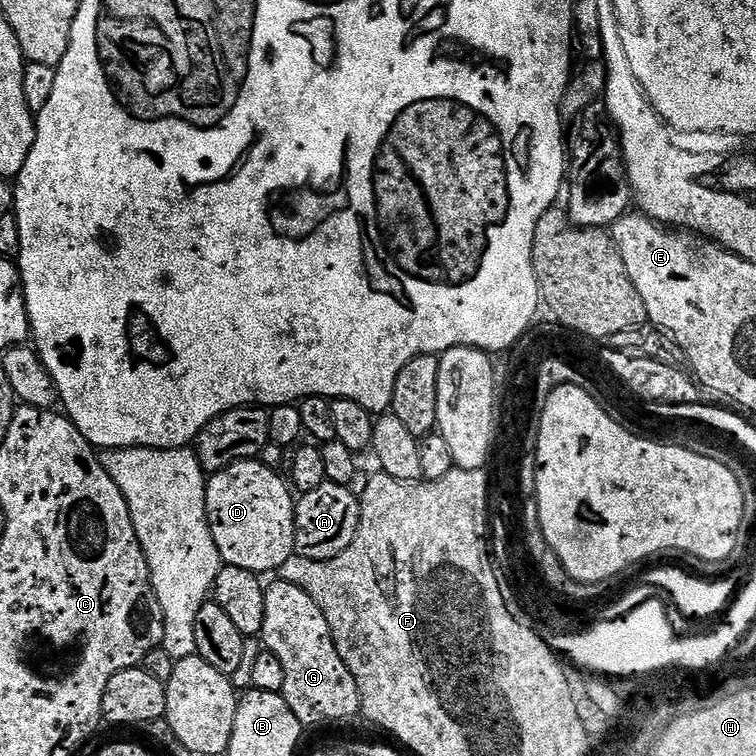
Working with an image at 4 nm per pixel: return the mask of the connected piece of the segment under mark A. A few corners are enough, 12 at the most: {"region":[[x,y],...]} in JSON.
{"region":[[351,487],[295,501],[295,555],[333,560],[359,526]]}

